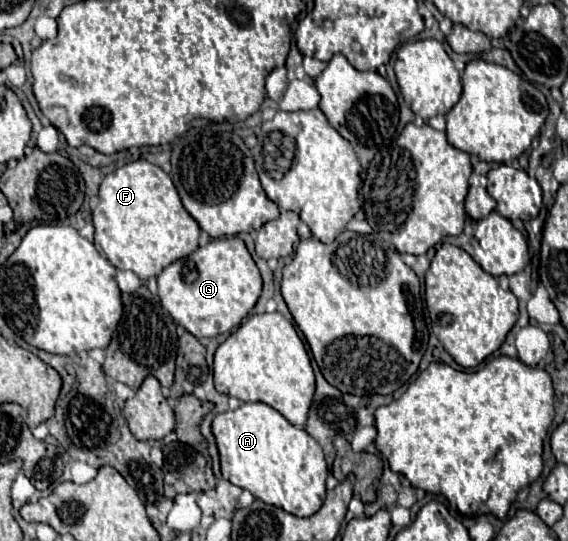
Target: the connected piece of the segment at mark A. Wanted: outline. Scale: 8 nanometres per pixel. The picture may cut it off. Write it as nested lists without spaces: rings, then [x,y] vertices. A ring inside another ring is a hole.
[[[246,402],[240,404],[236,410],[228,410],[216,416],[211,412],[202,421],[200,431],[208,442],[212,470],[217,478],[215,490],[219,500],[228,500],[231,496],[224,493],[233,492],[235,504],[243,492],[241,488],[244,488],[250,490],[258,500],[284,508],[294,516],[312,516],[320,510],[326,498],[328,476],[328,466],[322,448],[306,430],[292,426],[280,412],[276,412],[268,404]],[[212,432],[216,436],[216,441]]]

